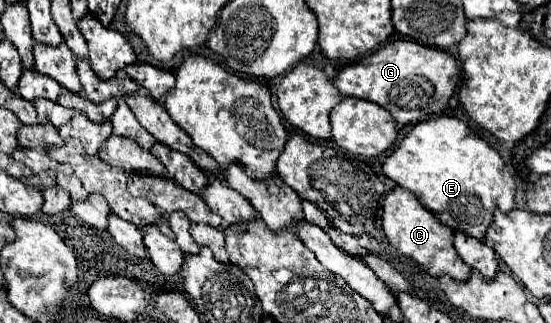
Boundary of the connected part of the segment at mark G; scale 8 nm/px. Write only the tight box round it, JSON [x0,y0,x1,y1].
[334,40,460,126]

